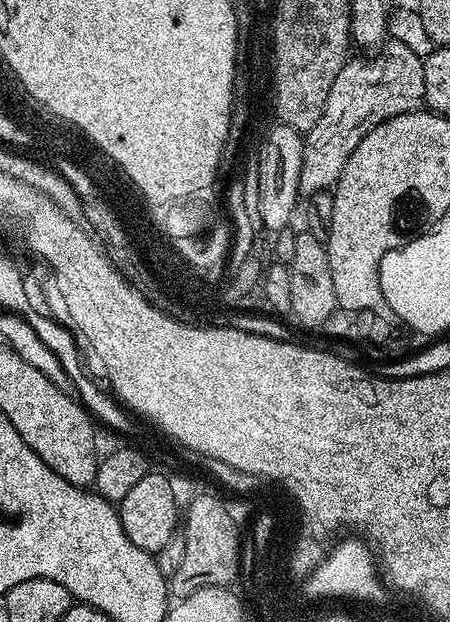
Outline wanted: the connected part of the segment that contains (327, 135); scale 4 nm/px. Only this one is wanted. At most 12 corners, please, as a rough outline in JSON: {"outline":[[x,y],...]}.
{"outline":[[390,39],[347,60],[304,134],[299,194],[333,190],[360,139],[424,105],[422,58]]}

